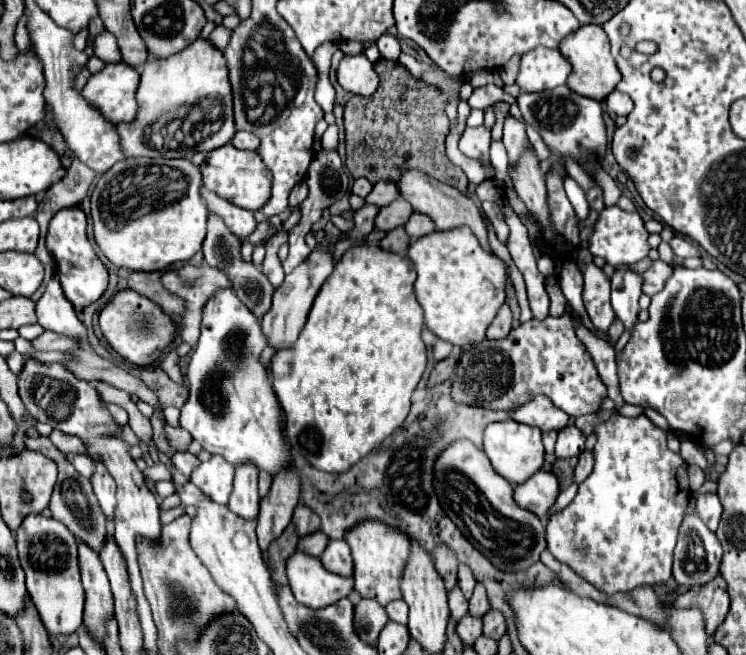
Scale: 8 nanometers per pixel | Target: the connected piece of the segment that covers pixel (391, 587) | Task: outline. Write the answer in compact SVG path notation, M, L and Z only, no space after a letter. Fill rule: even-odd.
M363 521L363 525L355 525L351 533L347 533L345 541L353 551L355 561L355 591L361 597L375 599L379 605L387 605L389 601L401 599L401 571L407 563L409 555L409 541L401 529L387 529L383 521Z

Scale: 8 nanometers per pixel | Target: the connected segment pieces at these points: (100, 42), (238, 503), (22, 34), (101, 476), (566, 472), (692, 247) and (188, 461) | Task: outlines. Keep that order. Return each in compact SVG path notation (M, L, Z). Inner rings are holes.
M109 31L101 33L101 35L95 39L93 49L95 49L95 55L97 55L103 63L107 63L107 65L121 61L121 53L119 53L119 47L117 47L117 39L115 39Z
M239 465L239 469L235 469L229 509L241 515L243 519L255 519L259 513L257 475L259 475L259 469L255 469L255 465Z
M24 10L24 14L17 24L14 36L14 41L17 49L23 53L29 51L30 46L30 37L26 28L26 22L27 22L27 14L26 10Z
M97 463L97 471L95 475L91 477L91 483L93 483L93 491L95 491L95 497L103 509L103 515L107 517L109 521L109 527L115 523L115 481L113 477L107 473L107 469Z
M569 457L569 459L557 459L553 463L553 473L559 479L561 489L567 489L573 483L573 471L577 465L577 457Z
M675 235L675 237L671 239L671 247L673 247L673 251L675 251L675 255L677 255L679 259L699 257L699 255L701 255L701 253L699 253L699 247L697 247L695 243L687 241L687 239L681 237L681 235Z
M175 453L171 461L185 477L191 477L191 473L201 465L197 455L193 455L193 453Z

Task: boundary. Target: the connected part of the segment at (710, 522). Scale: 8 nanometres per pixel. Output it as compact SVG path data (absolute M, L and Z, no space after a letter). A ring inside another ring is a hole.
M717 493L699 495L697 497L697 513L711 531L717 531L717 525L721 519L721 503L719 503Z

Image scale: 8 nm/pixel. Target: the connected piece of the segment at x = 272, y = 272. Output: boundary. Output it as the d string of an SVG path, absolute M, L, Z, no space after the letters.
M277 231L277 233L269 239L269 243L265 245L267 255L265 255L265 261L263 261L261 271L269 277L269 281L273 283L273 287L279 285L279 283L283 283L283 277L285 277L285 273L283 273L283 269L281 269L281 261L279 261L279 257L277 257L277 249L279 249L279 245L283 245L283 243L287 243L287 231Z

